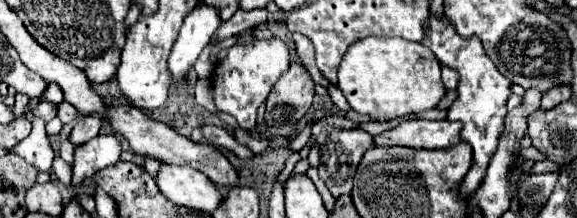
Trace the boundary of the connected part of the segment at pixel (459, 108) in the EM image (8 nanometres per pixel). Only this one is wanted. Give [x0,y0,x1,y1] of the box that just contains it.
[424,16,512,202]

